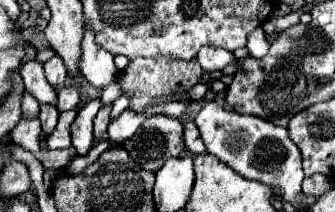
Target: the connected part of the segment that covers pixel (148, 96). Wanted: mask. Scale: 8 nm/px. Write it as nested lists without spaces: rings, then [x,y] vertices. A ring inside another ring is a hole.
[[[157,55],[157,57],[137,57],[131,59],[129,65],[117,75],[117,83],[123,91],[123,95],[129,95],[129,111],[141,111],[153,103],[161,103],[171,95],[185,95],[193,85],[201,81],[203,69],[197,59],[191,61],[177,61],[171,55]]]

